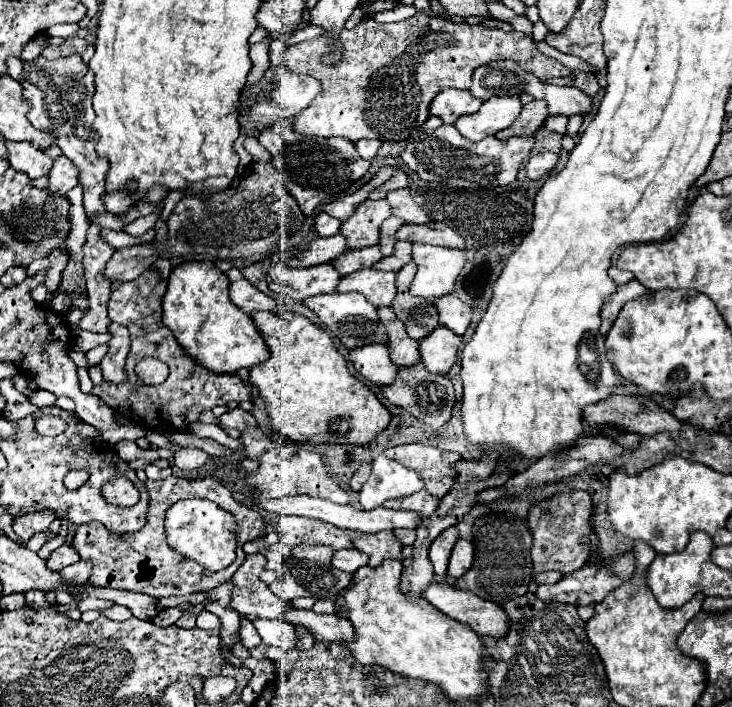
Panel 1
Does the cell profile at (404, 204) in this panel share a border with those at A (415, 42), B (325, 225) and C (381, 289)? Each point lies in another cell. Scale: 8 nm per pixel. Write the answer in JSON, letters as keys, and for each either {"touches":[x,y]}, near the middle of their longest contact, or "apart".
{"A":"apart","B":"apart","C":"apart"}

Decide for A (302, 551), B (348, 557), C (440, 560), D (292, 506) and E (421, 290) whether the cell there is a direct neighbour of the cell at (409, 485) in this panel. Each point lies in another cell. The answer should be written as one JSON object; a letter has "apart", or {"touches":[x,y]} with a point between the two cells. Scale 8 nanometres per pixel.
{"A":"apart","B":"apart","C":"apart","D":{"touches":[368,509]},"E":"apart"}

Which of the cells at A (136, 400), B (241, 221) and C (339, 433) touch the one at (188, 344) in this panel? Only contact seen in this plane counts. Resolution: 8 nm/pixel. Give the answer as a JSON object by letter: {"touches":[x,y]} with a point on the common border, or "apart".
{"A":{"touches":[181,344]},"B":{"touches":[202,258]},"C":{"touches":[262,340]}}

